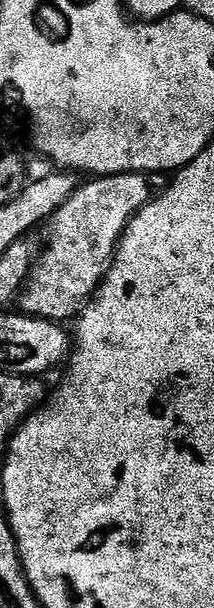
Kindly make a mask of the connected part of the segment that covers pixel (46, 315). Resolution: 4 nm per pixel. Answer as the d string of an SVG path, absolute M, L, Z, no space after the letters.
M121 173L111 177L95 177L79 184L77 191L56 211L48 222L50 238L41 250L40 256L20 294L21 312L32 317L43 317L45 321L66 323L66 320L77 318L84 306L98 291L98 286L110 270L114 254L118 251L118 241L122 238L130 220L141 209L153 201L163 188L164 177L161 173Z

